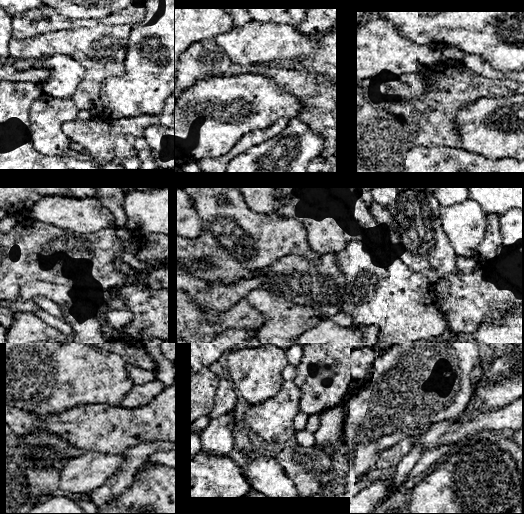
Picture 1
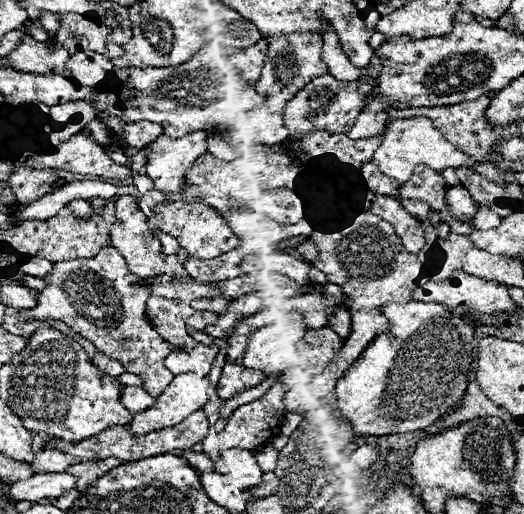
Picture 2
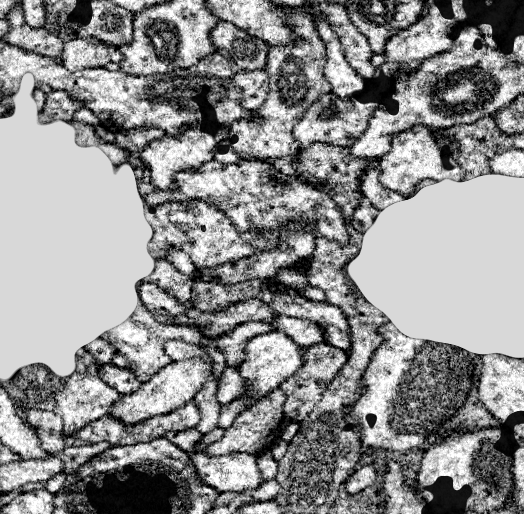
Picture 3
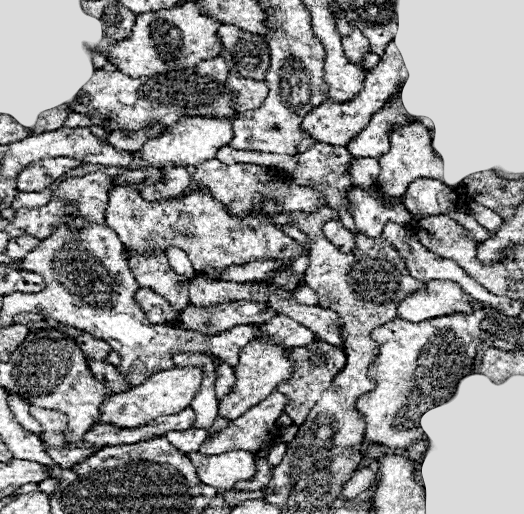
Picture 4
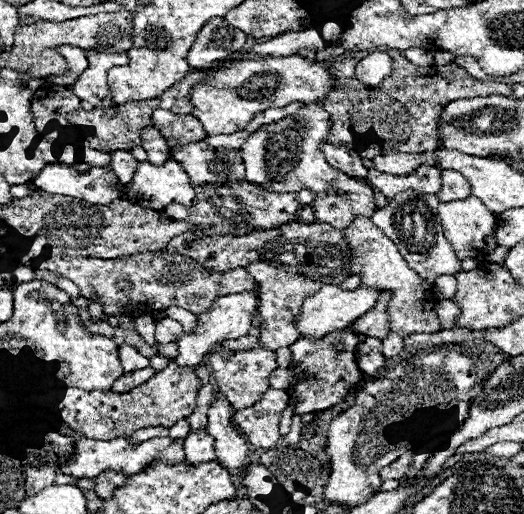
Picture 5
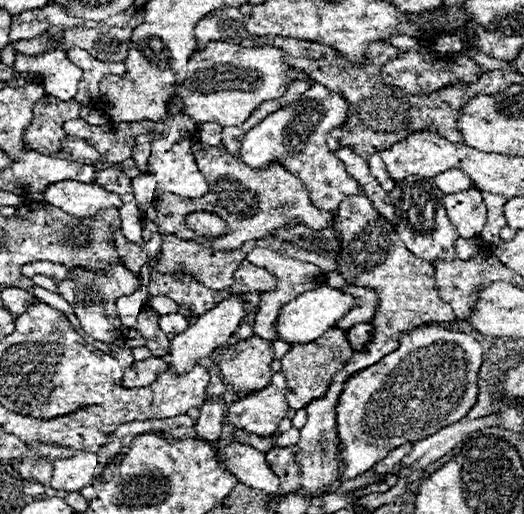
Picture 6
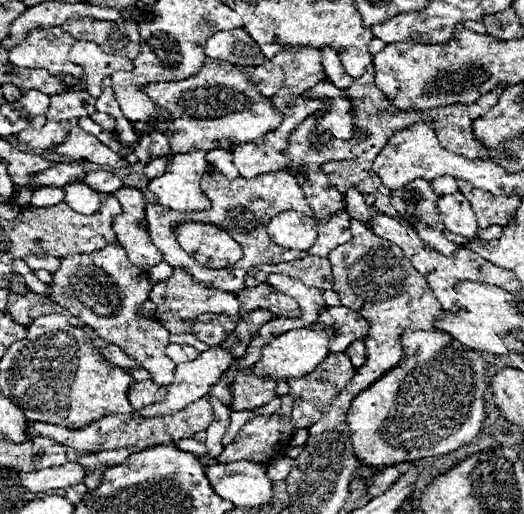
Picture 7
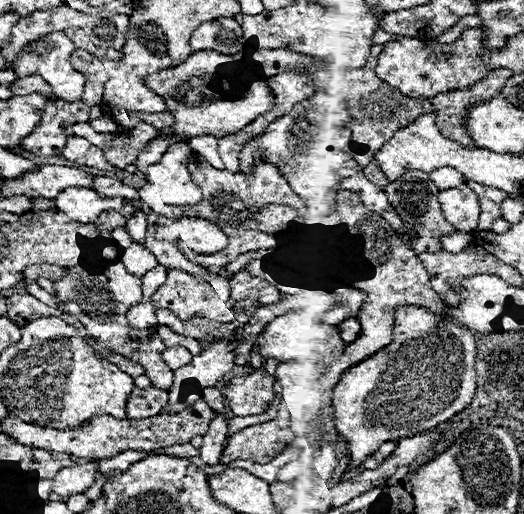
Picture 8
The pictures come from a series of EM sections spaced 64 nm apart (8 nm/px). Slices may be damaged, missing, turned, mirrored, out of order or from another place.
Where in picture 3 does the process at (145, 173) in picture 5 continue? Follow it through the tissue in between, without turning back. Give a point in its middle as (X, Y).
(168, 156)

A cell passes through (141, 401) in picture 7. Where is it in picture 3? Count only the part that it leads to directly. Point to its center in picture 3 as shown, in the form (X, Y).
(123, 380)

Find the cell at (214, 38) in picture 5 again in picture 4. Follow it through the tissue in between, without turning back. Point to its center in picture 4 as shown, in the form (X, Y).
(251, 54)

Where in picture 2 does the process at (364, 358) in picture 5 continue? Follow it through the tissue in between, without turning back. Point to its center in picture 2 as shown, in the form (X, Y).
(341, 324)

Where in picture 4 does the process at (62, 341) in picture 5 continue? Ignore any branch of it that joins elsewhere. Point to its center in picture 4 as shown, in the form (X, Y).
(49, 370)

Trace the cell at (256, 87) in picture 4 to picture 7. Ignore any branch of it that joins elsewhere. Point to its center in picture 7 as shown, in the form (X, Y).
(269, 76)

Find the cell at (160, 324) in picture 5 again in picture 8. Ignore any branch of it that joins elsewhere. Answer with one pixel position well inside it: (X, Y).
(176, 356)

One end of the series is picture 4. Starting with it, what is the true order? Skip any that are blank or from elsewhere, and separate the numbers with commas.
4, 3, 2, 7, 8, 6, 1, 5

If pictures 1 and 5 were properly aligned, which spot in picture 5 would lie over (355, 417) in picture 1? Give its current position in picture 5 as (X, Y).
(359, 405)

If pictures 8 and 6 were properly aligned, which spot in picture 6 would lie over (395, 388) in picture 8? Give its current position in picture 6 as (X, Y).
(401, 393)

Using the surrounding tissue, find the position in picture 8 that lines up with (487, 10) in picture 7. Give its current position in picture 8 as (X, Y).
(490, 3)

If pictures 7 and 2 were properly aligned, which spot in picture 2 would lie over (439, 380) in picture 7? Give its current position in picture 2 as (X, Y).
(427, 354)

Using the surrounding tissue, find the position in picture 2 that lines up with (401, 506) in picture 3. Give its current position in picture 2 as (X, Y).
(396, 489)

